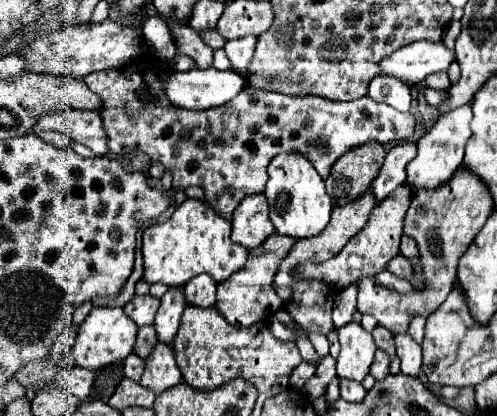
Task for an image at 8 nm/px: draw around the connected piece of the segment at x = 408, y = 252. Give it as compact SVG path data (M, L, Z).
M405 234L401 238L401 254L407 258L417 258L417 244L413 242L413 238L409 238Z

